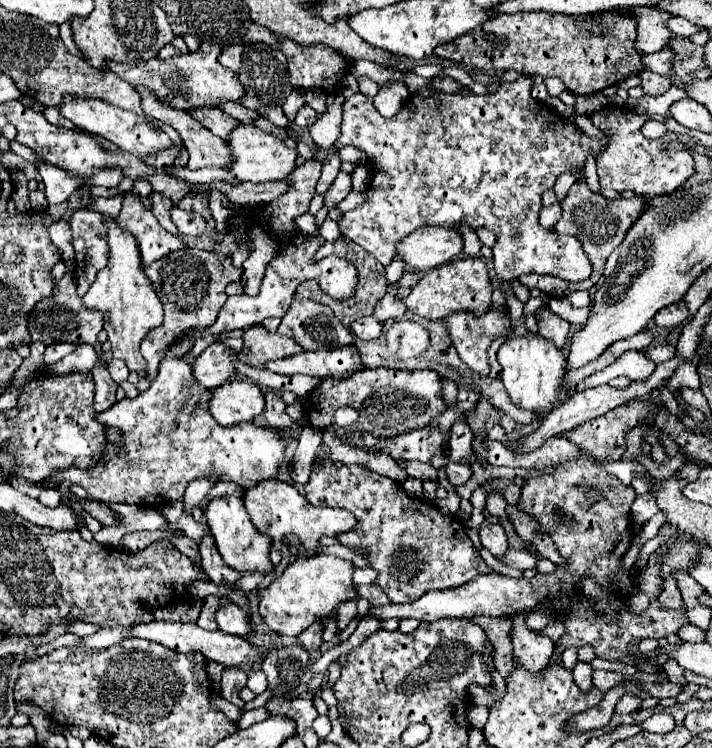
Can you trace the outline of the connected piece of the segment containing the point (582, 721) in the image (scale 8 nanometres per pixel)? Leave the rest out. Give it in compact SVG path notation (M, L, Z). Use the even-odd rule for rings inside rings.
M618 684L618 686L610 688L608 694L604 696L604 700L598 706L594 706L594 708L590 708L586 712L580 712L580 716L574 716L572 724L568 724L568 728L576 728L578 732L604 728L610 722L612 714L614 714L614 706L616 706L618 698L624 696L624 694L626 694L624 684Z

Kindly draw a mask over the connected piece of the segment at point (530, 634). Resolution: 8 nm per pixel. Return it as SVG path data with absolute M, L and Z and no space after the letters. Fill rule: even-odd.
M516 614L512 620L512 644L518 664L532 676L540 676L544 668L550 664L554 644L548 636L540 636L534 630L528 630L524 626L524 614Z

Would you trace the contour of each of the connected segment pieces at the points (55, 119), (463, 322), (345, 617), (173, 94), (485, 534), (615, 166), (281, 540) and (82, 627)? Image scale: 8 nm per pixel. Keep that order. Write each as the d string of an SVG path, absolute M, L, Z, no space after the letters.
M46 108L44 110L44 116L50 124L58 124L60 128L76 128L70 120L66 120L62 114L60 114L60 108Z
M490 308L484 316L458 312L456 316L448 316L448 320L444 322L460 360L480 376L488 376L490 364L486 358L486 350L496 336L510 328L506 312L502 308Z
M356 602L352 604L340 604L340 608L336 608L336 620L338 620L338 632L344 630L344 626L348 626L348 622L356 616Z
M200 42L200 48L196 52L188 52L184 56L174 56L168 60L152 58L146 62L124 62L124 64L112 64L112 72L116 72L122 80L144 86L156 94L156 98L176 110L192 112L196 108L208 106L216 108L220 102L238 102L244 98L244 86L238 82L236 74L232 74L228 68L218 64L220 46L210 42Z
M482 522L480 524L480 542L484 548L488 548L494 556L502 556L508 548L508 538L504 534L504 528L500 524L490 524L490 522Z
M606 108L590 116L590 122L596 128L612 132L612 144L608 146L608 152L604 152L604 156L600 156L598 160L598 176L600 176L602 188L614 188L618 192L632 190L644 196L664 196L674 192L684 180L688 180L688 176L692 176L692 170L694 170L692 152L686 152L686 150L678 154L664 152L664 146L670 140L680 136L674 132L666 132L662 138L656 138L656 140L642 136L640 128L646 122L646 118L664 122L662 116L656 116L656 114L640 116L628 108Z
M264 480L264 484L258 484L256 488L246 490L244 506L246 506L256 530L270 536L270 540L272 540L270 560L274 566L278 566L282 558L294 556L294 554L298 554L300 558L316 556L322 548L322 544L320 544L322 536L336 538L338 534L350 532L356 528L356 518L348 510L312 506L296 490L294 484L282 482L282 480Z
M74 622L66 632L70 632L70 634L74 634L74 636L90 636L90 634L94 634L98 628L94 626L94 624L84 624L84 622Z

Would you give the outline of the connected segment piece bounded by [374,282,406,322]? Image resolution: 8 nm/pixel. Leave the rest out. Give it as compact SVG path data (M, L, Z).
M398 282L394 288L388 288L386 296L376 304L376 310L374 310L374 318L380 320L380 322L386 322L386 320L394 320L394 318L400 318L406 308L402 304L400 298L396 298L396 292L402 288L402 284Z

